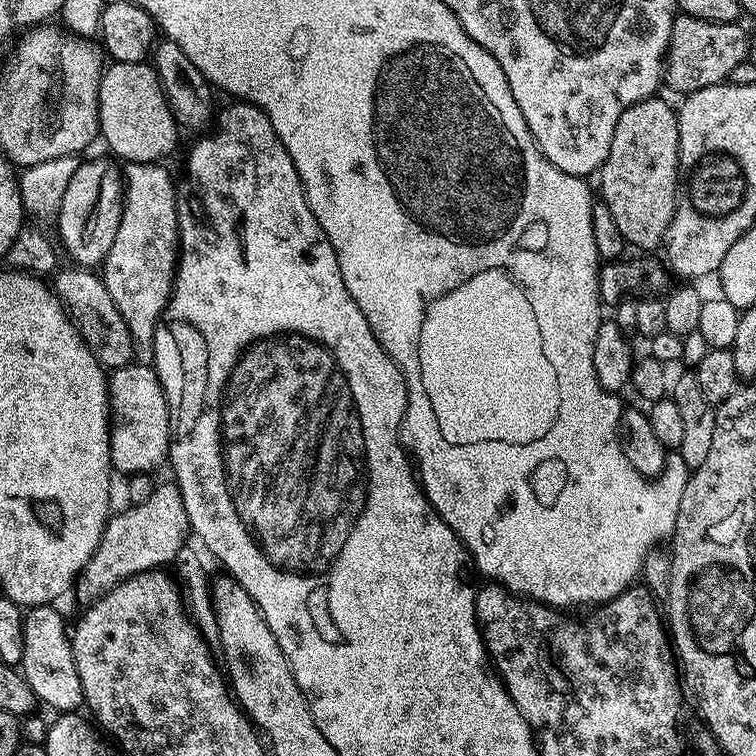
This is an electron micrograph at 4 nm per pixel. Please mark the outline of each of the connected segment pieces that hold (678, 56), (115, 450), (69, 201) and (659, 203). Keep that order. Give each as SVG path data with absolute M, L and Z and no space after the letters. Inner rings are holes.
M677 15L670 34L668 55L664 57L663 83L667 87L669 84L679 94L697 92L706 86L725 83L730 70L748 59L750 37L744 33L742 25L740 22L719 24L693 16Z
M133 362L121 368L111 369L108 378L108 407L110 409L110 454L112 455L113 469L120 474L155 473L155 468L160 463L163 465L167 461L168 448L172 444L172 414L168 406L168 395L165 394L163 386L160 385L160 379L158 378L155 367L152 364Z
M84 160L78 164L66 187L66 194L62 196L60 210L54 217L60 240L72 259L69 261L88 270L103 265L106 254L110 254L110 246L114 246L114 237L122 221L124 177L121 169L115 168L111 164L113 161L108 160Z
M661 98L643 100L630 106L618 118L618 126L614 126L614 138L610 142L610 154L606 154L604 165L600 167L599 199L610 206L610 214L618 230L622 230L625 245L636 248L659 249L668 233L670 222L676 209L676 188L680 185L680 167L678 166L678 118L677 109L672 108Z

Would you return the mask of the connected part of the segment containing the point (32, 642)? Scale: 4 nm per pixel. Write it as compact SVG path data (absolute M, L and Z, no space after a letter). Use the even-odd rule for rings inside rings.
M38 604L24 613L22 636L22 662L18 666L30 690L41 705L49 704L56 714L72 714L84 704L82 682L74 666L74 654L69 625L64 625L64 616L52 604Z

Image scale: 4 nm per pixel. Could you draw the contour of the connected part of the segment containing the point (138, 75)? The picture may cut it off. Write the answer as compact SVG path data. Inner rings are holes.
M112 62L105 67L104 77L98 86L98 118L100 119L99 135L104 136L113 157L121 156L121 161L130 163L157 163L163 161L176 148L178 125L170 106L164 97L156 69L151 63L135 64L134 62Z

